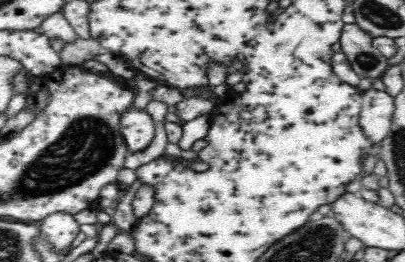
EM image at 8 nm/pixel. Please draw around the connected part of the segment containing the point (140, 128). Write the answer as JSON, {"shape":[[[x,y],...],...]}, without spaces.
{"shape":[[[131,109],[120,116],[121,133],[129,152],[140,152],[154,140],[154,121],[145,110]]]}

